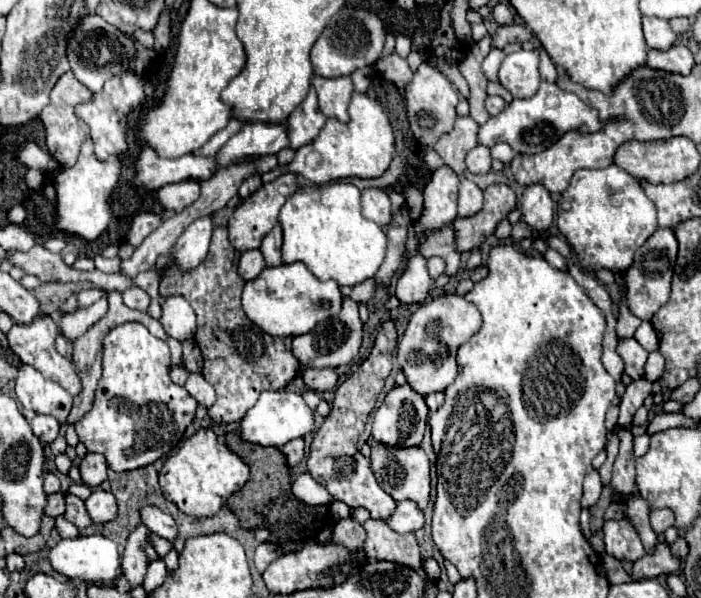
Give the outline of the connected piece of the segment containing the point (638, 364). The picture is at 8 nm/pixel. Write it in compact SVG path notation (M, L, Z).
M618 340L618 354L624 360L624 370L632 380L640 380L644 378L644 366L646 366L646 358L648 352L634 340Z

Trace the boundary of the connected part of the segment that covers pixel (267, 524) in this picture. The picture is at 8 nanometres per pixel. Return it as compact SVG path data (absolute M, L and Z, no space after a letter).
M238 432L226 434L228 446L250 466L250 480L242 490L228 498L228 508L240 518L244 528L268 528L272 532L270 542L284 546L286 542L310 542L316 540L324 524L328 524L330 506L308 506L296 500L290 492L290 468L286 456L274 446L250 444L240 438Z

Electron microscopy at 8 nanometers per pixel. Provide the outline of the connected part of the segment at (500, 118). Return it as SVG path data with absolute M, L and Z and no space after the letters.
M542 80L538 92L532 98L524 100L512 100L502 114L492 116L484 126L480 126L478 132L478 144L482 146L494 146L500 142L506 142L514 148L516 154L538 154L546 148L550 148L554 142L558 142L568 130L580 130L580 132L596 132L602 128L602 122L590 106L586 106L576 94L560 90L556 84Z

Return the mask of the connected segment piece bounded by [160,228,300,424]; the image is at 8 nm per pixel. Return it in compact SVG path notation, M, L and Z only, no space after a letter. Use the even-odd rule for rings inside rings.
M214 228L210 252L206 260L192 272L182 272L176 268L168 268L160 280L160 296L184 296L196 316L198 316L198 332L196 344L204 356L202 376L216 388L216 404L208 408L208 414L218 424L228 424L242 420L244 414L256 404L260 392L264 390L280 390L288 386L300 362L292 354L292 338L270 336L254 326L240 304L240 294L244 288L244 280L238 276L232 266L234 248L228 242L226 228Z

